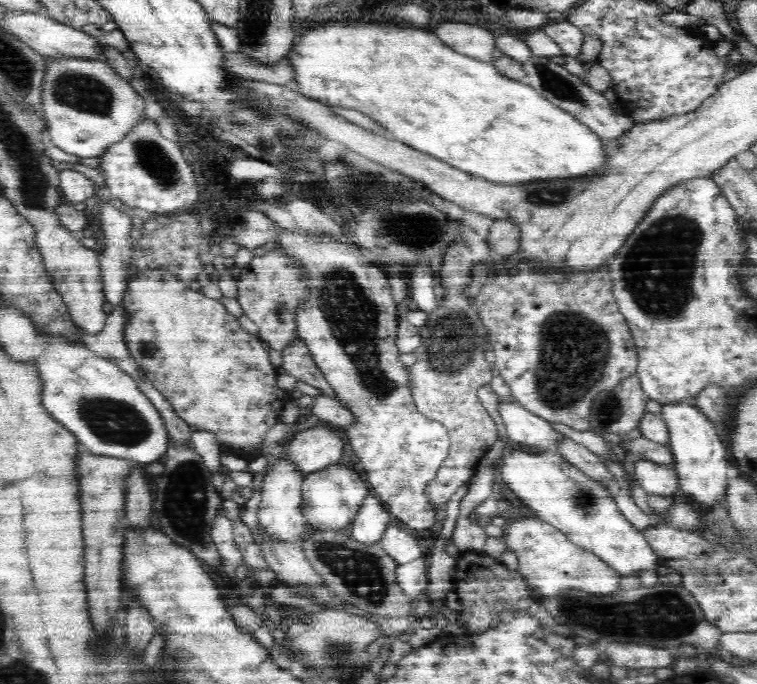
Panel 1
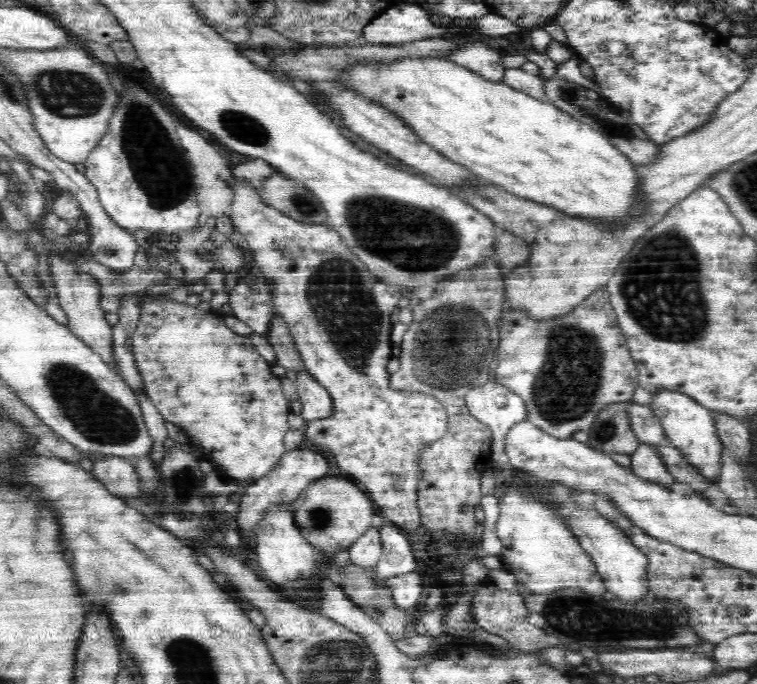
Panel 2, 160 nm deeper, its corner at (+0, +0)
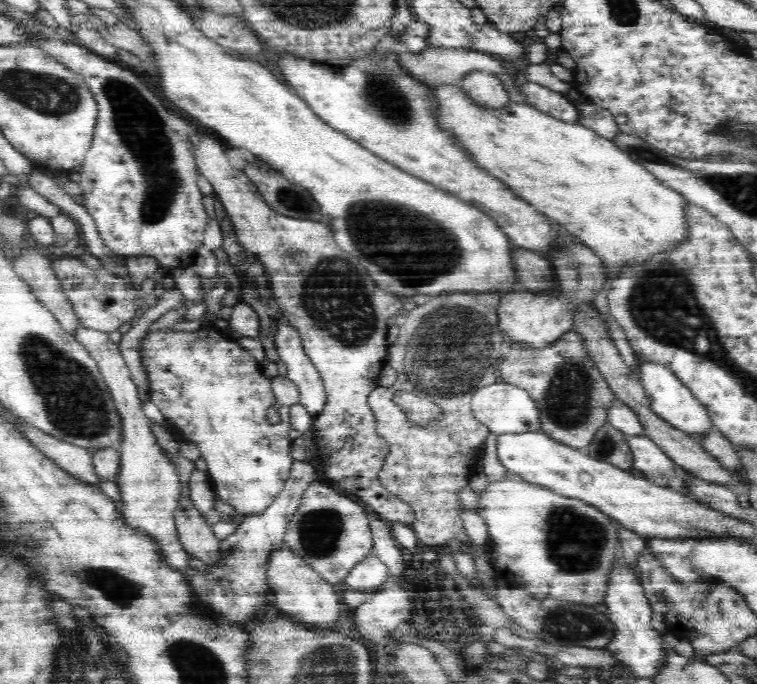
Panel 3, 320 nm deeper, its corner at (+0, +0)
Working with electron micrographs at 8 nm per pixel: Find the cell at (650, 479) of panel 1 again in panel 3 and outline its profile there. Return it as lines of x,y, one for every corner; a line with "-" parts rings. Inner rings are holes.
626,435
630,450
632,451
633,468
639,470
648,479
658,476
662,478
672,478
674,476
675,462
658,446
651,438
644,435
635,437
634,435

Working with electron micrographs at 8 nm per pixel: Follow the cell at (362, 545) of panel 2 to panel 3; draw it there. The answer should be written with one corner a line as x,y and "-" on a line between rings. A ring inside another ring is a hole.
373,553
358,562
346,577
343,587
368,594
367,598
384,590
388,580
388,567

